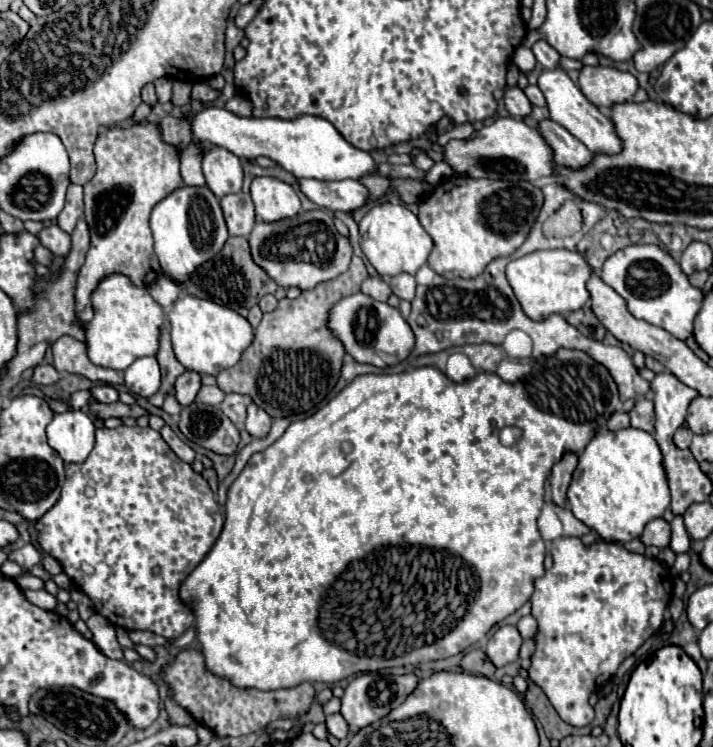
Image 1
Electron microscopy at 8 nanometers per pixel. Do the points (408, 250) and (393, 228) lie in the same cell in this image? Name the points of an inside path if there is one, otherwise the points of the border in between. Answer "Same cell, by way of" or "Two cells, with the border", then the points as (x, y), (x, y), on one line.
Same cell, by way of (403, 239)

